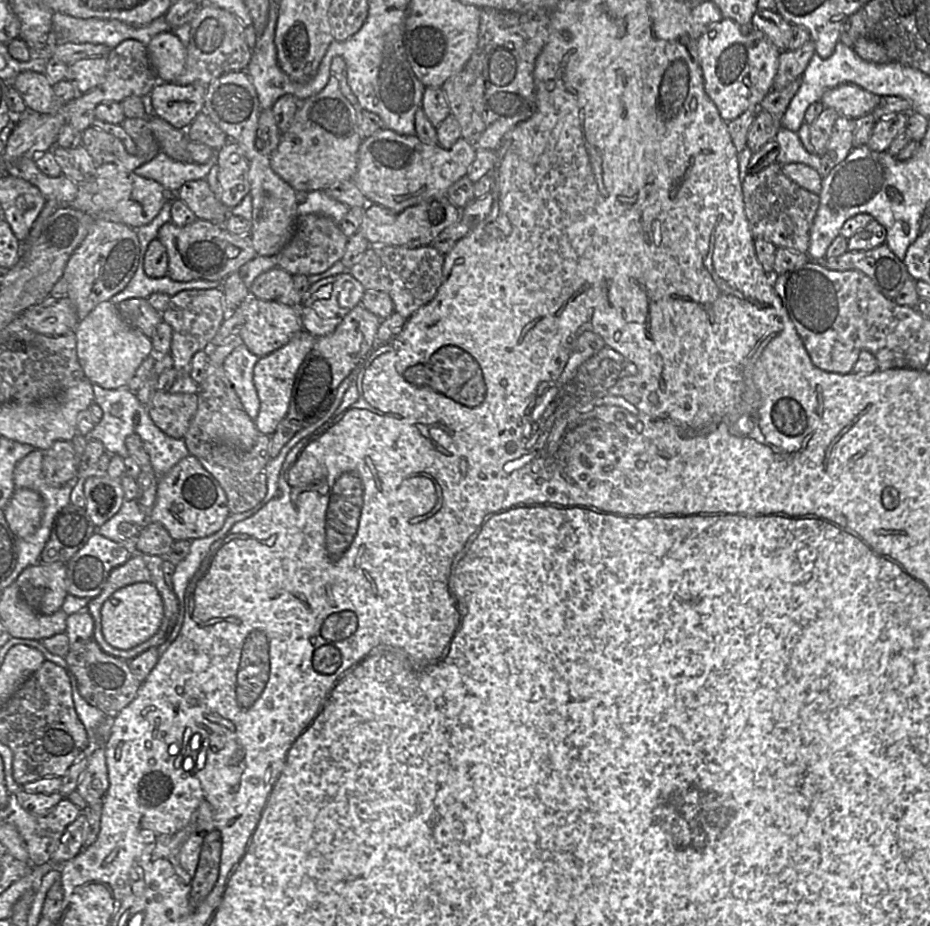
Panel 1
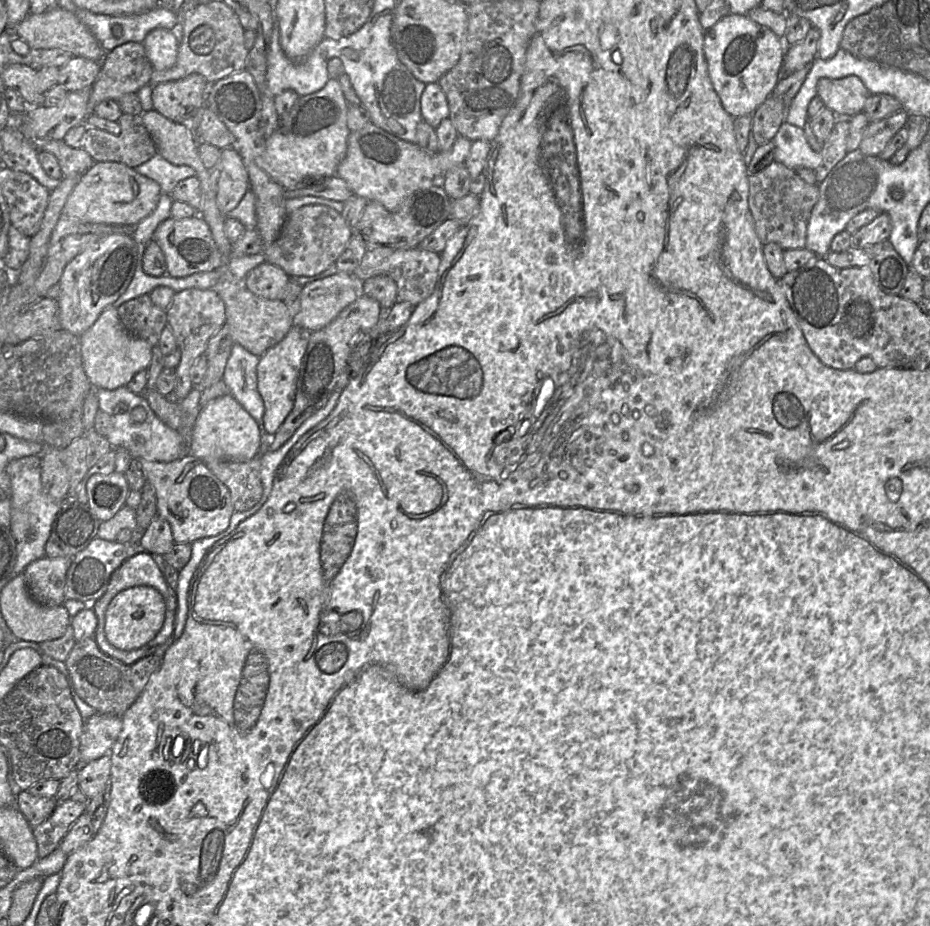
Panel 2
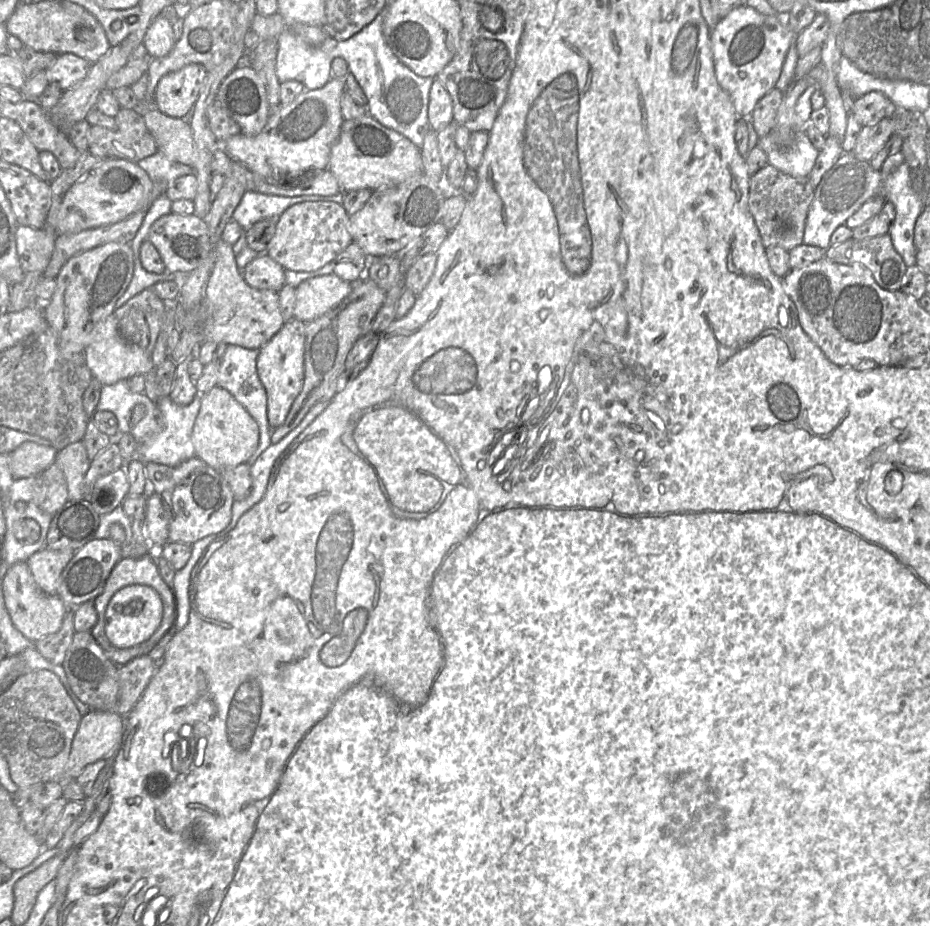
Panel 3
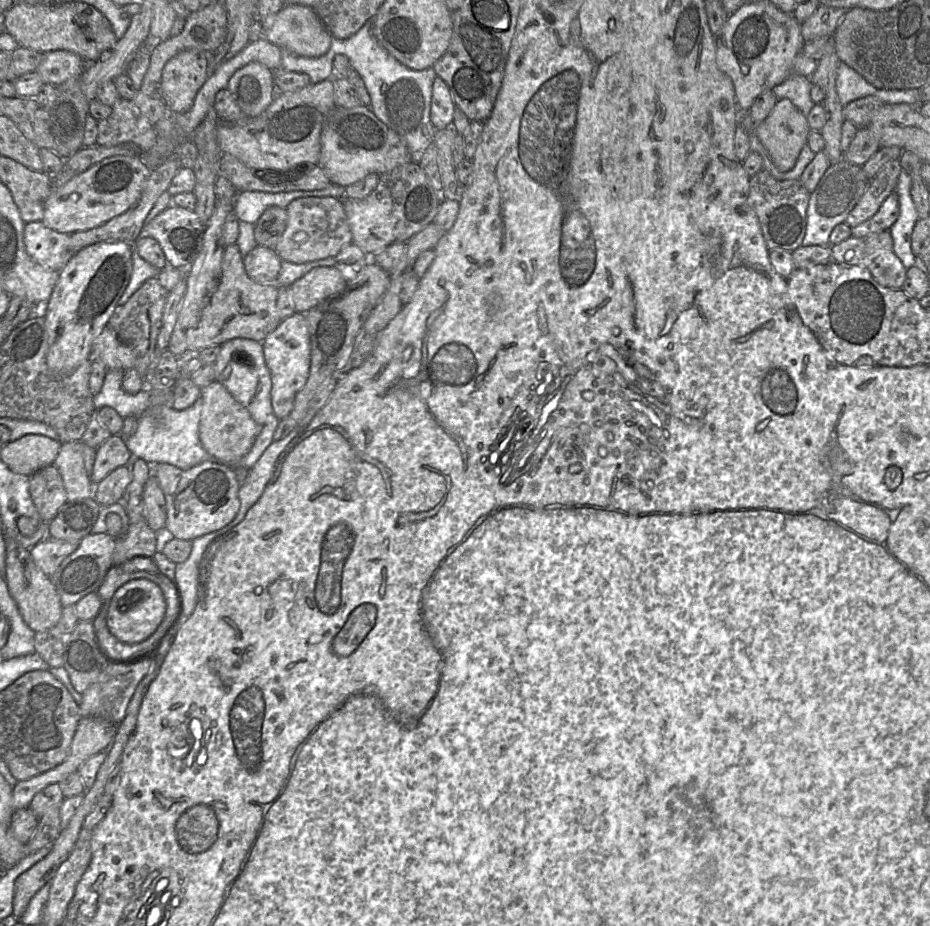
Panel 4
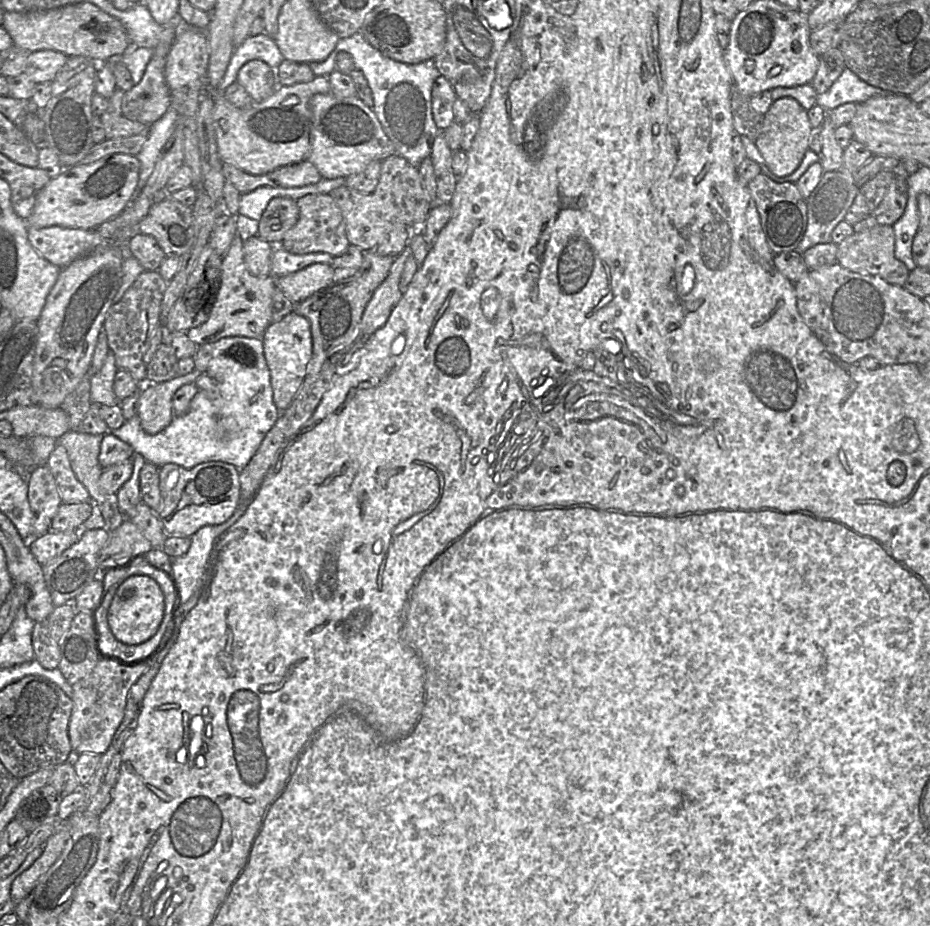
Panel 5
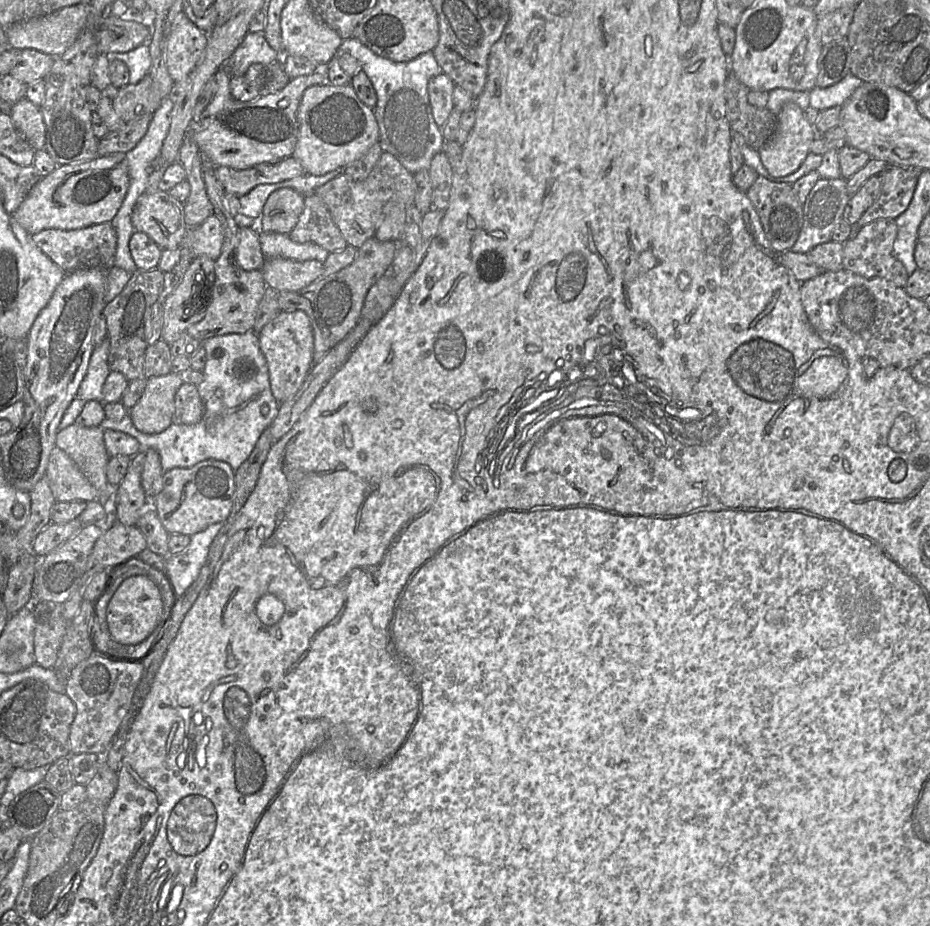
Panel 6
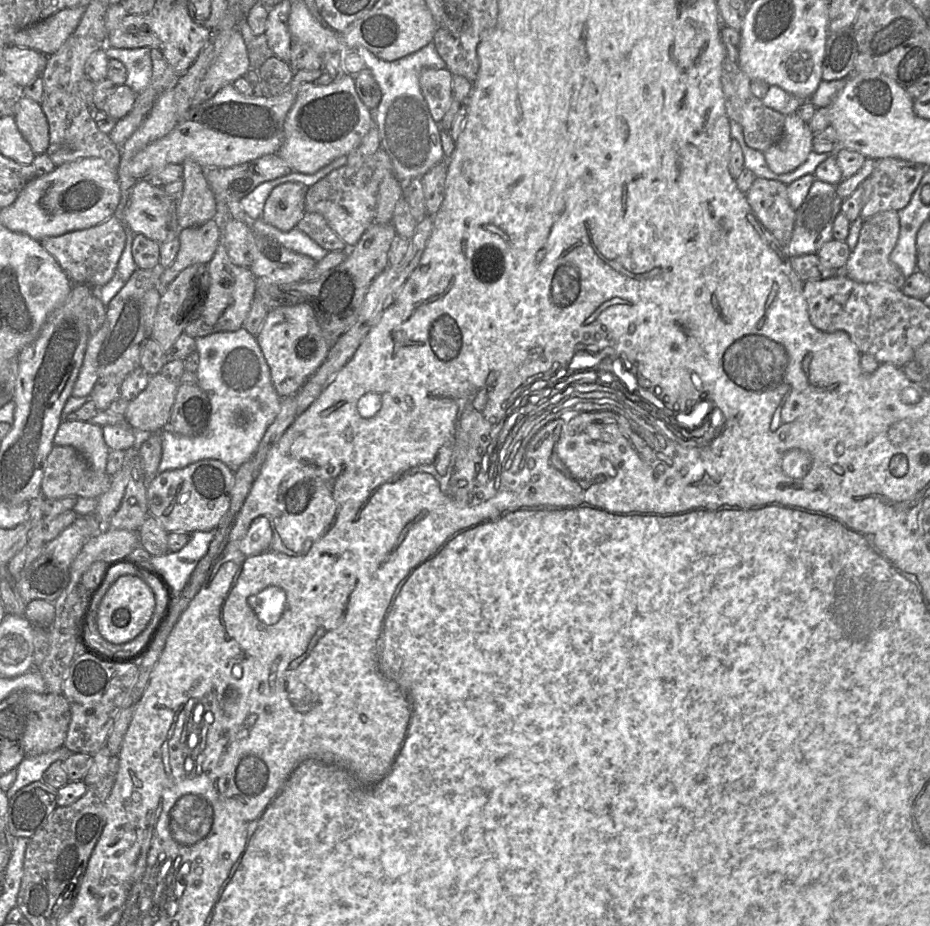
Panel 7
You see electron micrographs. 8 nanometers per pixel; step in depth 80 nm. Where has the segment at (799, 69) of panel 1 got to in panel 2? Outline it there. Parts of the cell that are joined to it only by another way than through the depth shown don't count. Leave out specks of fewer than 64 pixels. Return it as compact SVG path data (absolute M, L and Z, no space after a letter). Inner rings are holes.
M812 26L803 40L785 48L782 76L789 75L803 68L817 57L819 38L819 30Z

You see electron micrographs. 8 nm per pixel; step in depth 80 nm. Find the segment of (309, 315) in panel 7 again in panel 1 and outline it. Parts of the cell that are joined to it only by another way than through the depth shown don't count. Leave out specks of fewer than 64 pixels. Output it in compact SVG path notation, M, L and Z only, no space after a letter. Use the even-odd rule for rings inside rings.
M302 329L286 345L258 359L254 366L253 383L260 401L254 421L259 433L272 436L279 422L286 416L296 373L314 343L315 337Z

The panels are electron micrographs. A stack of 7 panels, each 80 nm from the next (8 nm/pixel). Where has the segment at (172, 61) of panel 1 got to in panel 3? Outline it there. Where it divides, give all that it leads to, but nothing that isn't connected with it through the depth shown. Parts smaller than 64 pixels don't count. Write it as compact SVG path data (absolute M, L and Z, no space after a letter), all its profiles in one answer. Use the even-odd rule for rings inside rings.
M160 14L148 28L143 43L152 58L167 55L176 43L172 20Z

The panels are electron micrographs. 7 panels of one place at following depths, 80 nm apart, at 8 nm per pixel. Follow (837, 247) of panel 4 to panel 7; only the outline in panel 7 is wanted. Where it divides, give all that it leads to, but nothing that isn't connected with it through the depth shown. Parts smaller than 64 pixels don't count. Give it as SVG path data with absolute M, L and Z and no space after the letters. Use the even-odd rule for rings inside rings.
M896 210L882 211L864 220L857 245L851 251L842 272L857 282L889 283L901 290L906 277L890 260L890 254L898 240L899 230L899 214Z

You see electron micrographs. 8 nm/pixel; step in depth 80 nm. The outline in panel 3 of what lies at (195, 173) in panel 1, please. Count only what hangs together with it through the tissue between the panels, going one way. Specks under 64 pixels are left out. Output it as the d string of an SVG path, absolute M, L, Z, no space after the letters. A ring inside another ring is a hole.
M157 151L154 155L137 162L151 178L153 182L165 182L172 184L181 176L193 174L193 169L185 164L170 161L162 152Z

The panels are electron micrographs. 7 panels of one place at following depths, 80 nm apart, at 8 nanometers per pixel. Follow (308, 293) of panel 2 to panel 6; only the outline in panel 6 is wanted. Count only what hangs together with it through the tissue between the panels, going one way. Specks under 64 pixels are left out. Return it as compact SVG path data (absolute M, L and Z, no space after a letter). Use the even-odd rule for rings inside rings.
M276 257L265 259L260 271L268 287L277 291L298 291L321 277L323 263Z

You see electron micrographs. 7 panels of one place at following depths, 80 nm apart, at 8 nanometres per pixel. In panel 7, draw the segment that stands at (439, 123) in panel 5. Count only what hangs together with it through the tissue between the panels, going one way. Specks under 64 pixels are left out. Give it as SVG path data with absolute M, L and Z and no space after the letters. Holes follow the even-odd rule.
M425 68L419 84L429 111L435 122L440 123L452 100L453 74L447 69Z

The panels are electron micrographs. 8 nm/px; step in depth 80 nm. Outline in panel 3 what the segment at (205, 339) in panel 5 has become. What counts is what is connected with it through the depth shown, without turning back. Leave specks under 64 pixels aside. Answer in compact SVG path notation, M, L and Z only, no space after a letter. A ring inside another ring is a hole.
M222 239L215 245L215 265L201 306L206 312L202 333L180 333L180 341L170 356L174 363L180 362L194 347L200 348L205 341L259 350L285 323L280 312L278 292L249 286L243 278L243 271L237 267L232 245Z

